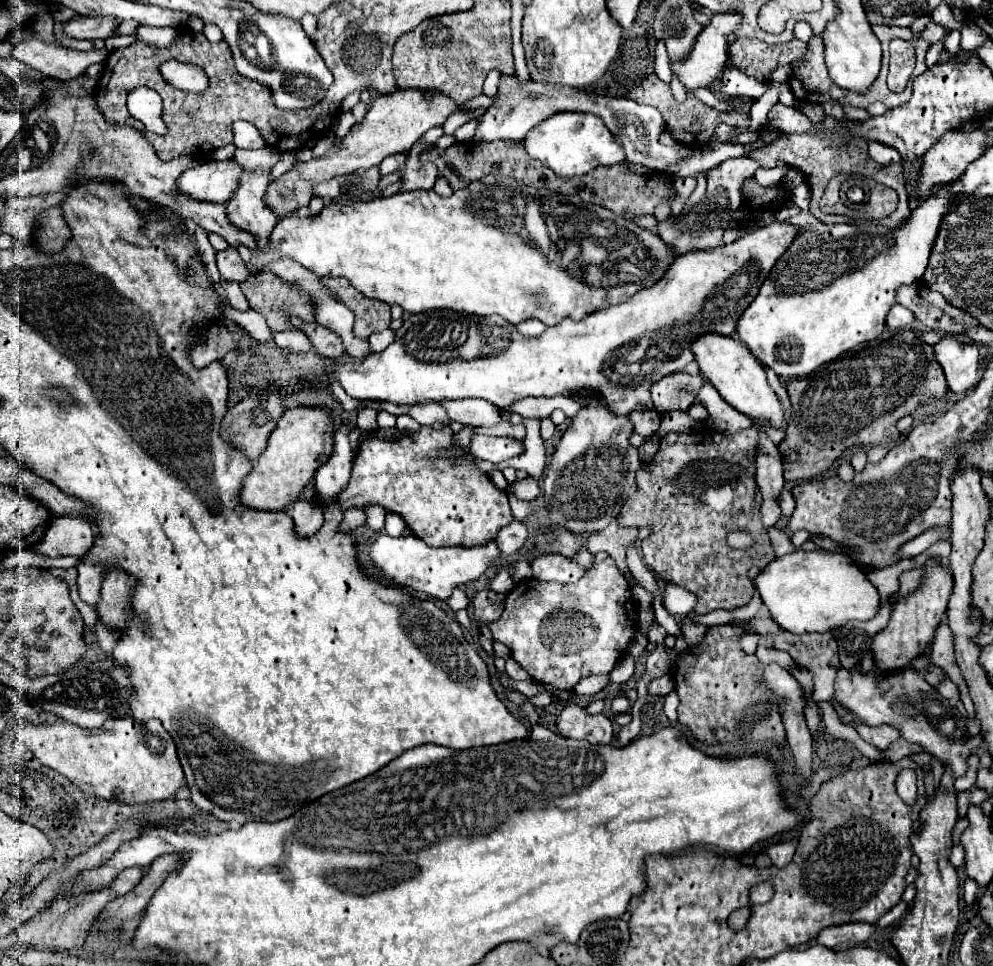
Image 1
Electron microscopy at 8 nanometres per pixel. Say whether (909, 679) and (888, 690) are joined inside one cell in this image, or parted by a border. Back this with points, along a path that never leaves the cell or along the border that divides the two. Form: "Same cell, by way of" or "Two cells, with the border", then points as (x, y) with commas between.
Same cell, by way of (902, 692)

